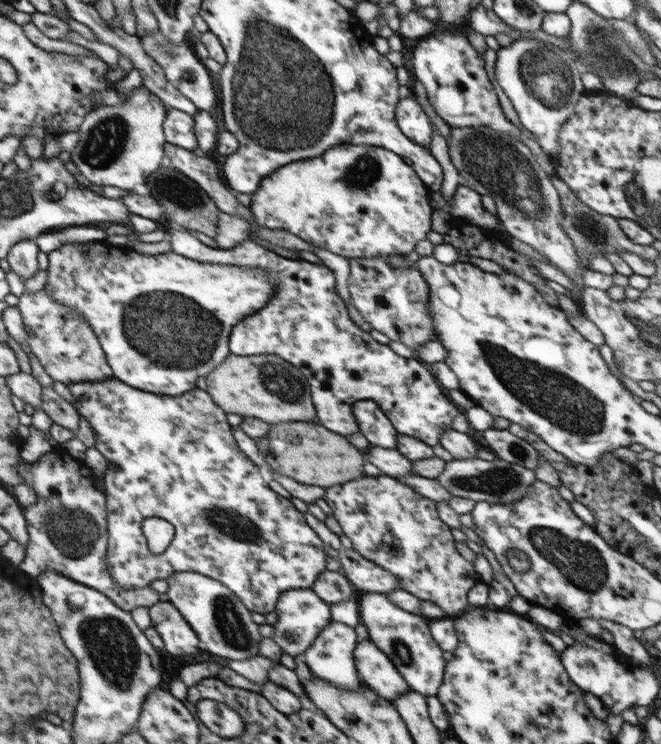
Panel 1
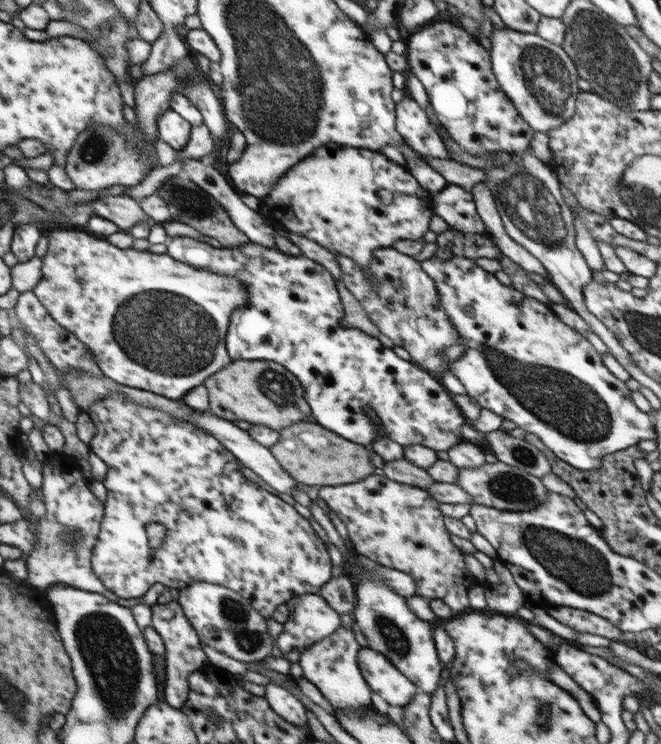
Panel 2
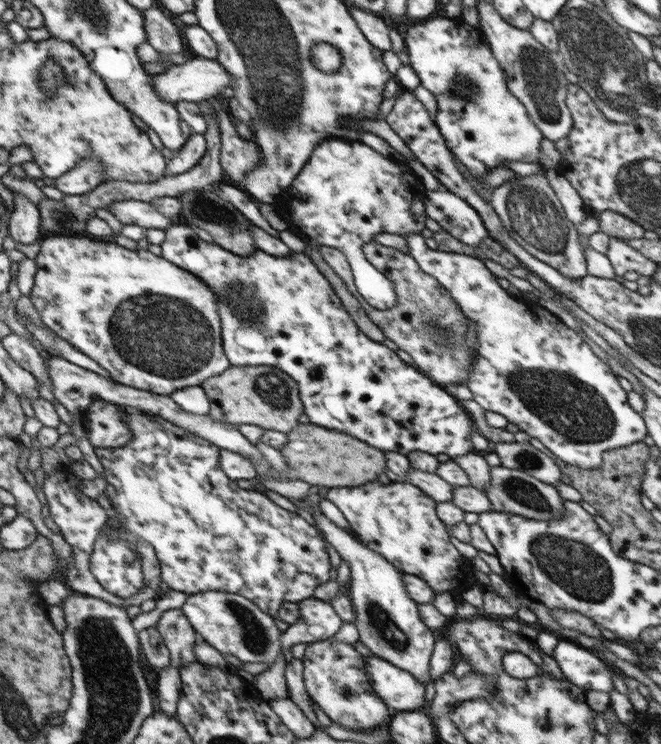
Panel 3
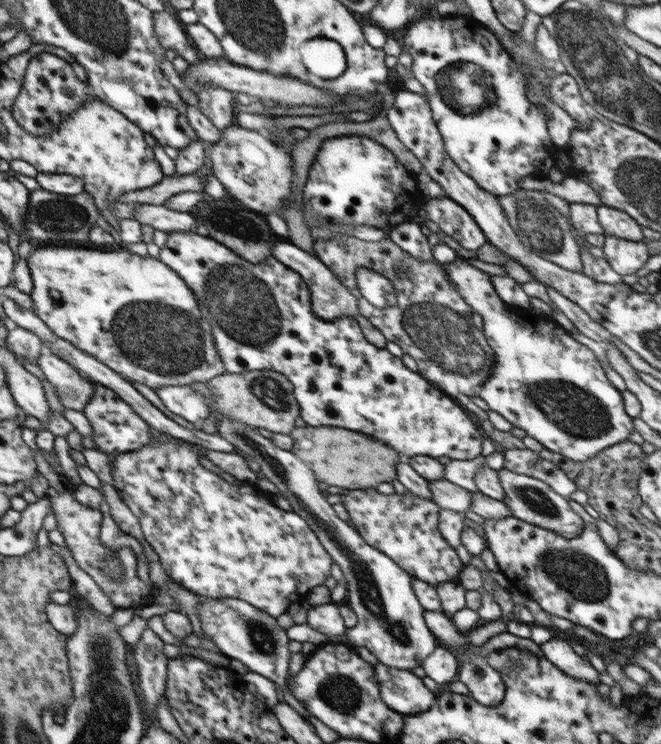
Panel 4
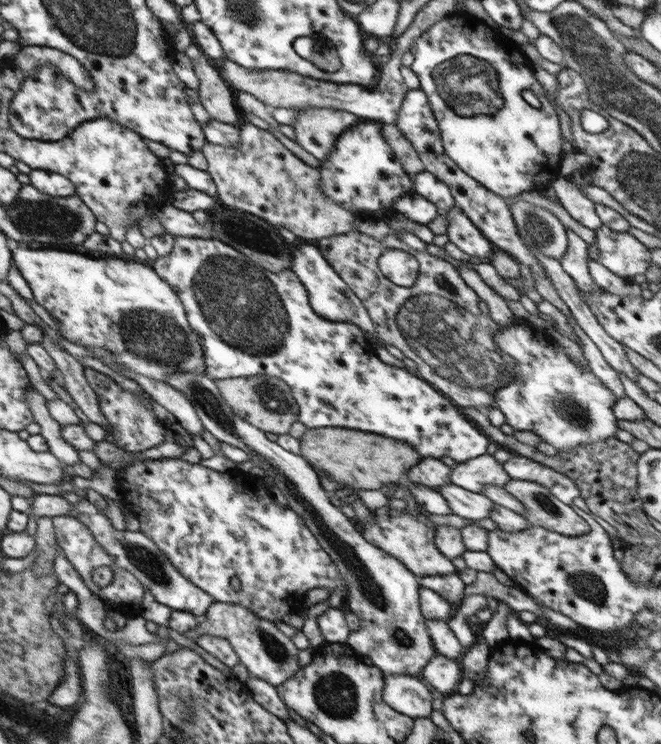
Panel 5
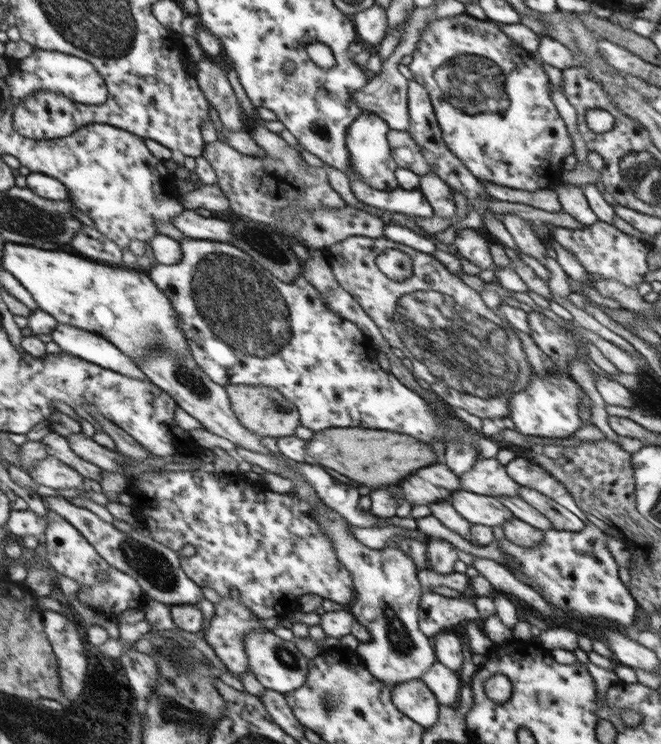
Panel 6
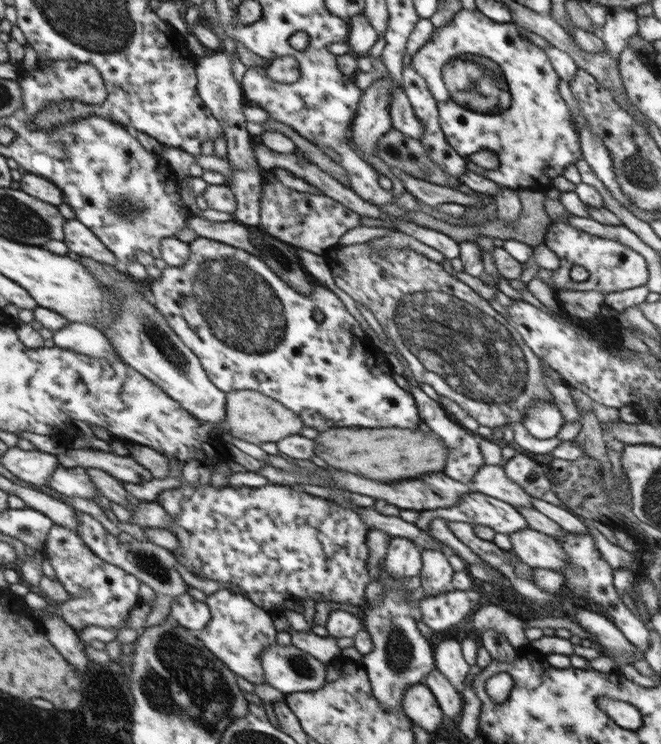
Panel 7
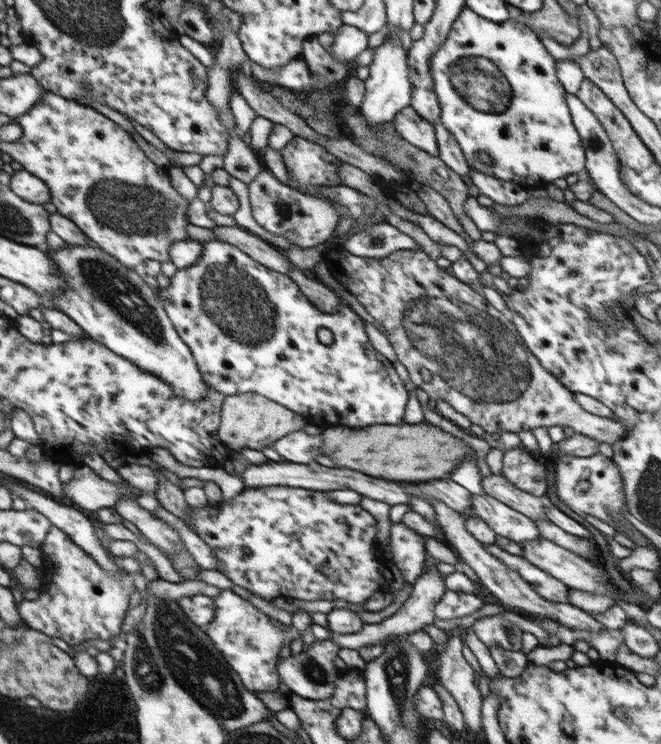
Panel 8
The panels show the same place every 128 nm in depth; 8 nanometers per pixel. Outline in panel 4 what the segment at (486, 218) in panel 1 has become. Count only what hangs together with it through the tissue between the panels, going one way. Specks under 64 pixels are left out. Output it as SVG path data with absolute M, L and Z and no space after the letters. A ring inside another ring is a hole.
M446 196L424 199L428 218L466 250L478 250L488 241L480 226L460 204Z

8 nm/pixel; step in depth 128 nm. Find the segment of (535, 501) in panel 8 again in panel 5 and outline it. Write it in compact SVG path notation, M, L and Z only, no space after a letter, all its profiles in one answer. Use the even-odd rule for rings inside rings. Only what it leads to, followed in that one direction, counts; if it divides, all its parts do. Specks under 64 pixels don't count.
M485 453L453 467L450 482L470 492L482 493L488 484L506 487L510 477L493 455Z

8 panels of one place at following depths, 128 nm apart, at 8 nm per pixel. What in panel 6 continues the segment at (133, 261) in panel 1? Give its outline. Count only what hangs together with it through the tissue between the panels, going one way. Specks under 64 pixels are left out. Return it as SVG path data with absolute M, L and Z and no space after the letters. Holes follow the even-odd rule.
M8 241L4 245L4 270L7 270L20 284L30 292L38 304L38 309L54 316L59 323L76 326L80 329L98 334L116 345L126 353L136 364L140 359L146 359L152 349L164 347L168 353L190 355L186 338L178 328L178 314L166 294L152 282L148 271L132 269L128 266L104 266L104 262L92 262L92 258L80 258L80 253L67 253L58 249L42 249L25 244Z

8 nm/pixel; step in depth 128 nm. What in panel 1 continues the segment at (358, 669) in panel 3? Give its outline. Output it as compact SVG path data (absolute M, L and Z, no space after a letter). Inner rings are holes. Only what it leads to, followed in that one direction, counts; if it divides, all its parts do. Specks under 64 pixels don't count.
M333 620L305 650L304 663L310 669L311 674L318 676L320 680L324 680L324 682L328 682L328 684L332 684L332 686L336 686L340 690L358 692L358 688L364 685L356 669L353 655L358 642L354 627Z

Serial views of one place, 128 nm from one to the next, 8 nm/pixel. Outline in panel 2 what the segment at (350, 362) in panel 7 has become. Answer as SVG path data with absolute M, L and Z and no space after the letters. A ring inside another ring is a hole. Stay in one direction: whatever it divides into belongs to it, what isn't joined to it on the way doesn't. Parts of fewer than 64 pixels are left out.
M174 236L170 238L170 241L167 243L166 254L172 256L172 258L176 258L176 260L180 262L184 262L184 264L190 264L190 266L198 268L198 270L214 272L214 274L220 274L220 276L230 276L230 278L236 278L236 280L240 280L242 284L246 284L246 290L248 290L248 296L250 297L248 297L246 305L242 305L242 308L238 307L238 310L230 317L230 324L228 325L228 332L225 340L226 350L231 360L268 360L270 362L277 362L284 366L285 369L290 370L290 372L298 378L298 383L303 388L303 396L311 409L311 415L316 421L315 424L320 424L320 426L324 426L324 428L328 428L328 430L332 430L332 432L340 434L342 438L352 440L352 442L356 442L356 444L373 444L376 438L386 436L386 438L394 440L394 442L397 442L397 444L400 444L403 448L406 446L421 445L436 452L448 452L454 446L460 445L461 442L465 441L462 435L462 426L468 424L469 421L460 411L459 406L455 404L452 395L446 390L438 377L420 368L412 360L406 361L398 357L393 349L383 346L377 338L357 328L350 328L344 323L345 310L341 302L341 296L339 295L338 288L336 288L336 282L332 274L330 274L324 266L314 262L314 260L303 254L298 256L286 255L277 248L266 248L266 246L260 246L260 244L253 244L252 242L242 244L242 246L238 246L238 248L216 248L199 241L199 239L191 238L190 236ZM365 406L373 409L374 415L379 421L379 426L375 426L373 419L366 414Z

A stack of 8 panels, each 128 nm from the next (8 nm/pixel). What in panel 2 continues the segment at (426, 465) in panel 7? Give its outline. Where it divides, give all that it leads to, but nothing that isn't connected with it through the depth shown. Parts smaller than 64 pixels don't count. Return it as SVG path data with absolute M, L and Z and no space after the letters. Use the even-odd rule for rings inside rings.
M304 421L292 424L280 432L280 442L269 449L276 461L294 480L309 486L340 486L348 482L360 482L374 474L370 452L356 442L348 442L326 428L316 428Z

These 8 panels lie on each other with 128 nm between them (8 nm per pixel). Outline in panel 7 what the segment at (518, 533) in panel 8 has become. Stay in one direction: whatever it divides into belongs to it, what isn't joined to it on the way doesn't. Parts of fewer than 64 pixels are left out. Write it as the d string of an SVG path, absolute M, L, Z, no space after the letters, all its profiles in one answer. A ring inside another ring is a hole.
M474 490L464 494L460 502L450 508L424 510L419 516L415 526L422 531L429 529L434 518L466 522L472 526L480 524L494 530L495 533L509 536L529 528L528 522L516 507Z

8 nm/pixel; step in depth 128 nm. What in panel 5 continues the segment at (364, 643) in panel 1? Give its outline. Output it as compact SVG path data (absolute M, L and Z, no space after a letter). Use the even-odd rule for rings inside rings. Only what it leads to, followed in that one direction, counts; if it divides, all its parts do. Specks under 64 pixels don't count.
M390 674L384 677L382 699L398 713L413 719L428 719L433 709L434 696L420 678Z

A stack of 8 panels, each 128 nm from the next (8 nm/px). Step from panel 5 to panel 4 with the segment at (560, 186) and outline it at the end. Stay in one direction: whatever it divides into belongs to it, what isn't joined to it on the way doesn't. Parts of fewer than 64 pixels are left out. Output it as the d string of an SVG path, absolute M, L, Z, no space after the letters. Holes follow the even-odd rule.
M569 203L571 212L571 221L574 229L578 231L580 239L584 241L581 249L580 258L582 260L582 273L588 278L592 278L597 283L604 284L620 284L622 276L618 274L602 257L594 257L590 252L591 245L586 241L588 234L603 234L604 229L598 222L597 206L582 203Z

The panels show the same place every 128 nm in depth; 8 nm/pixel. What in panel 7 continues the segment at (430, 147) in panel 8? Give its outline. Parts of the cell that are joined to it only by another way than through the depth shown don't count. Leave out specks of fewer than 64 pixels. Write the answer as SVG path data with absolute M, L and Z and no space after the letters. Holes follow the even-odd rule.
M396 88L390 96L391 128L402 134L420 141L424 136L424 127L420 119L416 117L411 102L402 88Z

